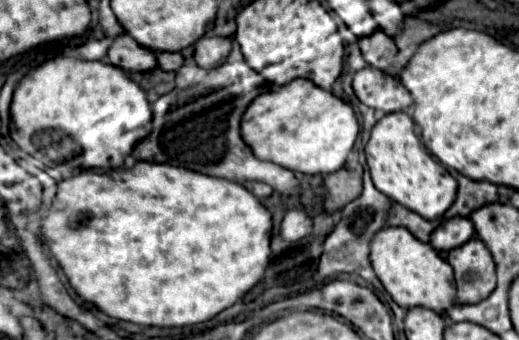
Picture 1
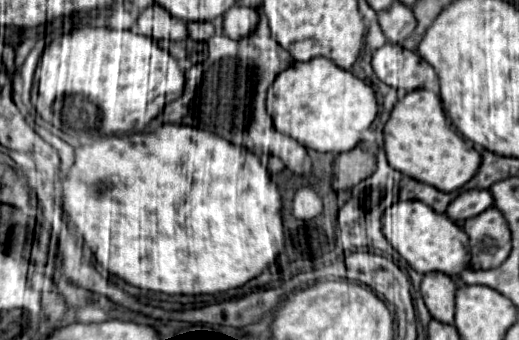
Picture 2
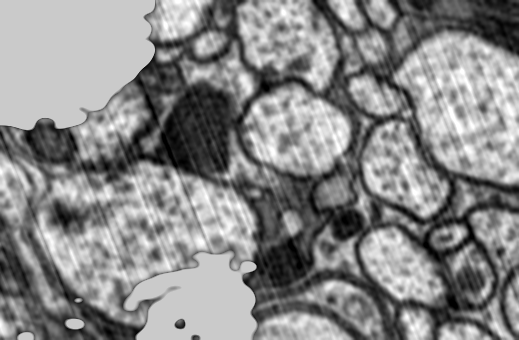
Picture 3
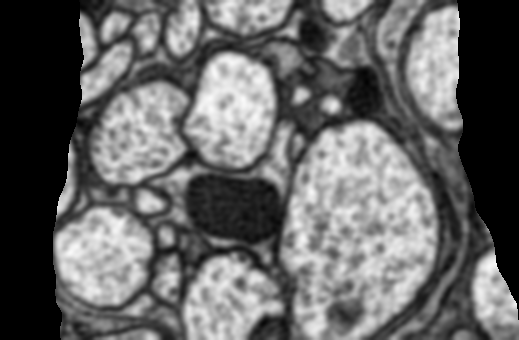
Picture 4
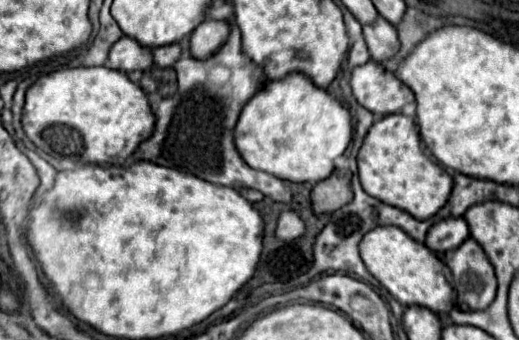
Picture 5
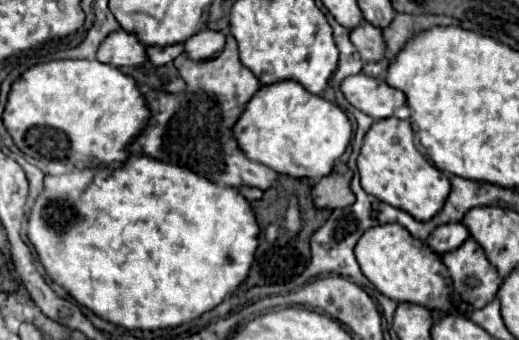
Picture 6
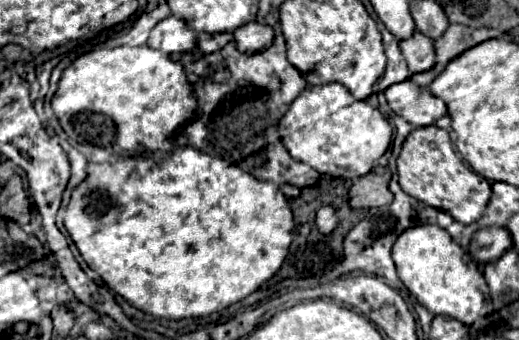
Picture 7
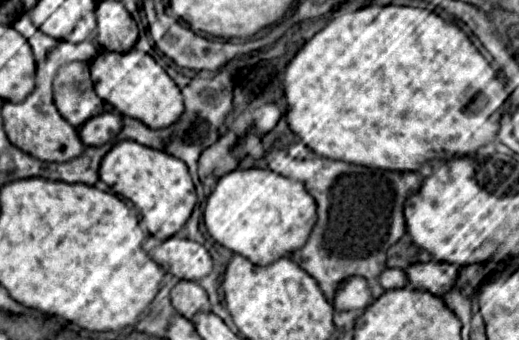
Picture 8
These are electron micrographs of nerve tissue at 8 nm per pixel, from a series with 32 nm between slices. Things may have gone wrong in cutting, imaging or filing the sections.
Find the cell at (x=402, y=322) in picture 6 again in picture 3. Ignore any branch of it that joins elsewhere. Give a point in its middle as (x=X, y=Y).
(x=417, y=326)

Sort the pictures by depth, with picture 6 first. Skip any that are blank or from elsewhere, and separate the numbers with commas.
6, 7, 3, 5, 2, 1, 8, 4

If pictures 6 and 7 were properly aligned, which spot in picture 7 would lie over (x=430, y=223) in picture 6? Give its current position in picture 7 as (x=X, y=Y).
(x=472, y=226)

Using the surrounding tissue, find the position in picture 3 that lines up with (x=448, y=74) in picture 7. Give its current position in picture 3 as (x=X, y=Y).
(x=403, y=64)

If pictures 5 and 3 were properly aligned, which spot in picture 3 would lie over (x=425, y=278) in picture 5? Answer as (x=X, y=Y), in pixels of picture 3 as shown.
(x=423, y=277)

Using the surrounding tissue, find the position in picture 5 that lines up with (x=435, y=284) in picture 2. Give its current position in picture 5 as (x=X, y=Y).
(x=421, y=320)

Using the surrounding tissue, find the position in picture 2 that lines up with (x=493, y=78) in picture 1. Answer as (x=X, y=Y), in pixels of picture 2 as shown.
(x=515, y=47)

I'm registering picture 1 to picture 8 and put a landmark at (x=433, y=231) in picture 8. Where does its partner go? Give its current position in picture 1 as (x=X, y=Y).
(x=127, y=101)

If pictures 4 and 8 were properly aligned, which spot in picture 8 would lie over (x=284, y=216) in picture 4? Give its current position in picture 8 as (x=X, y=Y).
(x=367, y=165)

